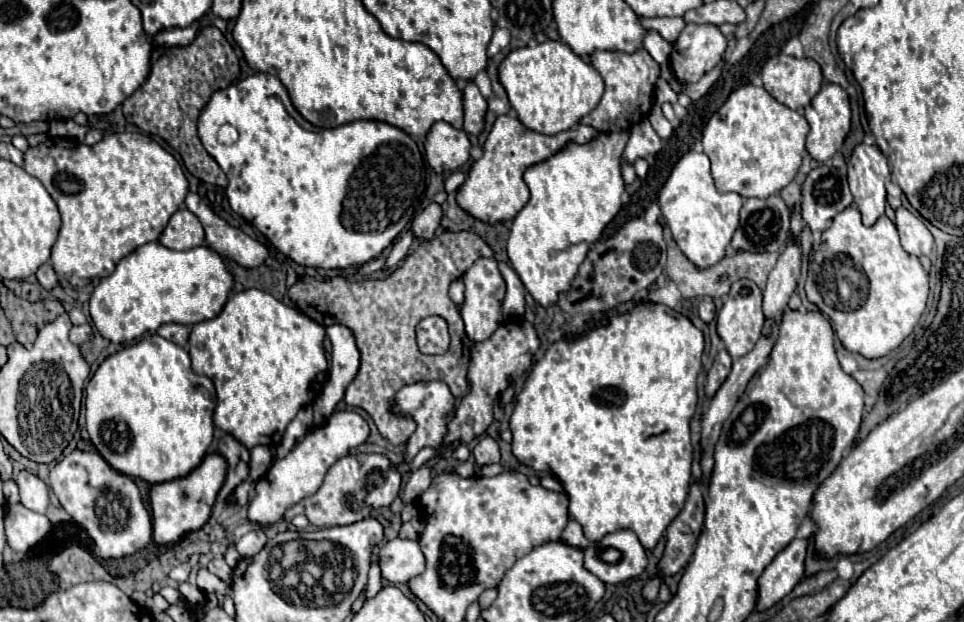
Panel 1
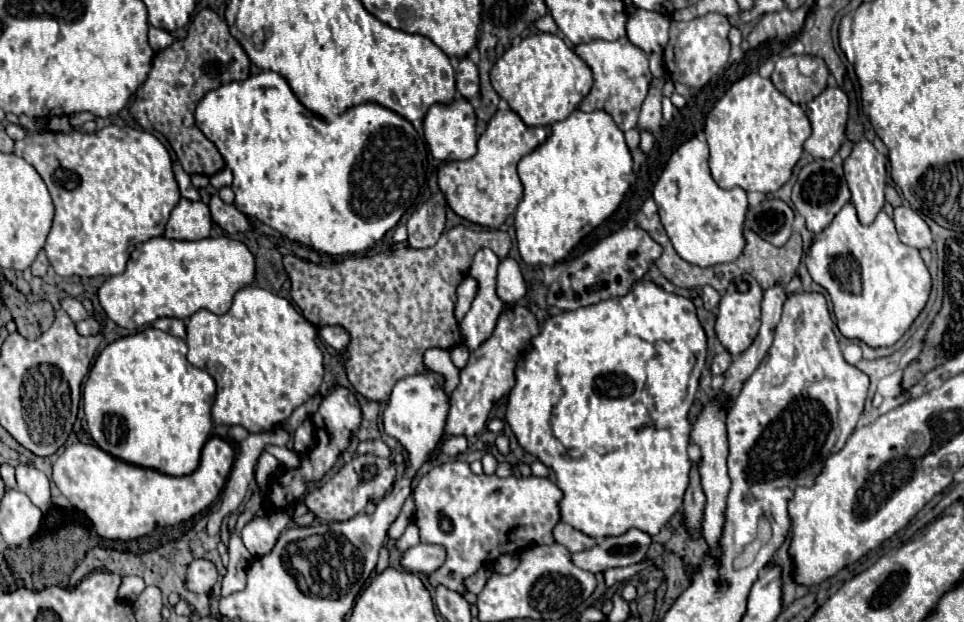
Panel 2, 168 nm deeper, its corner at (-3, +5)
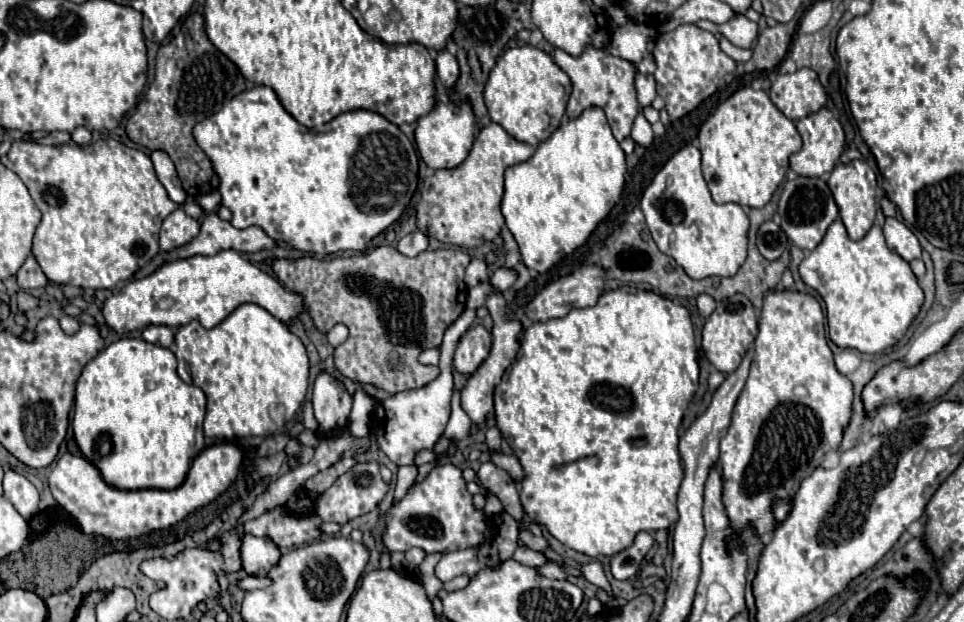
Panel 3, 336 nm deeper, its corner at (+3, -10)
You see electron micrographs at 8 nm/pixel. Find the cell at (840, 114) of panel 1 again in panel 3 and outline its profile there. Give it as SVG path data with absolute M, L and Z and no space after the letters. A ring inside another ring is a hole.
M820 108L818 112L806 116L804 120L796 122L796 128L804 140L804 146L800 152L790 156L790 168L800 176L824 176L830 174L842 154L844 148L844 130L836 116L828 108Z

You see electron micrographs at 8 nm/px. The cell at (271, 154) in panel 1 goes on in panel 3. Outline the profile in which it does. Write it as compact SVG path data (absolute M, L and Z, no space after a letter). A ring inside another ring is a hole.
M254 86L252 90L244 90L238 96L234 96L228 104L222 106L222 110L218 110L216 114L204 118L202 122L198 122L192 130L196 144L208 154L208 158L212 160L212 166L220 178L220 194L222 194L222 204L226 208L230 208L232 212L232 220L230 224L234 228L248 228L248 226L260 226L272 240L276 242L284 242L300 252L314 252L314 254L334 254L334 252L362 252L366 250L366 246L370 244L372 238L376 238L378 234L382 234L390 224L394 224L404 208L410 204L416 186L418 186L418 154L416 148L412 146L412 142L406 138L406 134L392 122L388 122L384 116L376 114L376 112L368 112L368 110L354 110L354 112L346 112L336 116L332 122L324 124L320 130L310 130L306 132L306 128L302 124L298 124L280 104L276 92L268 86Z

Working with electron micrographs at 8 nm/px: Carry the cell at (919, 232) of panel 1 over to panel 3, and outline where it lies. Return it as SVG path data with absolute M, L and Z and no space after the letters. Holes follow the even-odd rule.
M886 218L884 236L886 236L888 248L894 250L896 254L900 254L906 262L912 262L922 256L922 246L920 246L918 238L906 228L904 222L900 222L896 218Z

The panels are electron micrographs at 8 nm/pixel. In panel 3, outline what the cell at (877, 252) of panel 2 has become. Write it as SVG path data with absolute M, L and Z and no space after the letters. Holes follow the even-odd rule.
M842 220L832 222L824 240L808 252L798 272L802 282L814 288L826 304L830 340L862 354L876 354L894 346L924 302L924 292L910 264L886 246L880 226L872 226L862 240L854 242L848 238Z

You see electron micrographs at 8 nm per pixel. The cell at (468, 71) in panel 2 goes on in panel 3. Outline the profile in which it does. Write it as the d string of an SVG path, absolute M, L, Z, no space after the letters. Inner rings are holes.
M442 50L436 56L436 74L440 78L440 82L444 84L446 90L452 90L460 78L460 68L458 68L458 60L448 52Z

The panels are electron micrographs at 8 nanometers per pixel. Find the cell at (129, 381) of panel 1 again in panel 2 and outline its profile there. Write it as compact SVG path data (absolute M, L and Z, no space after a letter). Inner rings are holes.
M154 327L120 337L100 351L82 391L88 431L100 449L130 465L156 469L166 475L188 475L198 467L202 445L212 429L210 407L214 403L216 385L204 369L188 363L186 351L188 347L180 337Z

